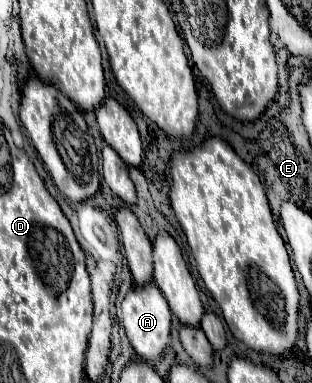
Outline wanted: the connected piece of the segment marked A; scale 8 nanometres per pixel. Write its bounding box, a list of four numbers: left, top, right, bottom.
[120,283,172,361]

